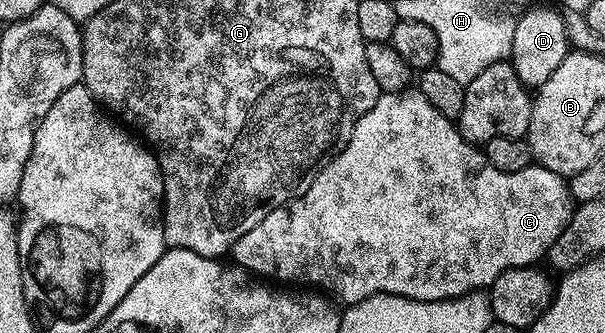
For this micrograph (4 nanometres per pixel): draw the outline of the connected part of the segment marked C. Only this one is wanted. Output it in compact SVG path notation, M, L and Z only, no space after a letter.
M409 89L389 95L381 94L380 100L356 122L354 133L350 133L346 145L311 176L307 186L284 206L266 213L266 217L262 217L258 225L254 225L254 229L238 237L230 248L230 259L235 266L243 267L253 276L263 277L280 285L299 285L304 289L315 289L317 292L327 293L333 300L341 299L341 304L344 305L366 301L366 297L375 295L401 295L423 303L457 299L472 291L491 288L492 283L510 269L539 264L545 258L550 245L558 241L558 233L566 229L573 210L574 200L565 176L539 165L518 169L518 173L502 173L502 169L494 169L494 165L490 165L477 144L464 140L459 126L453 120L442 117L442 113L438 113L438 109L434 109L434 105L426 101L420 90Z

